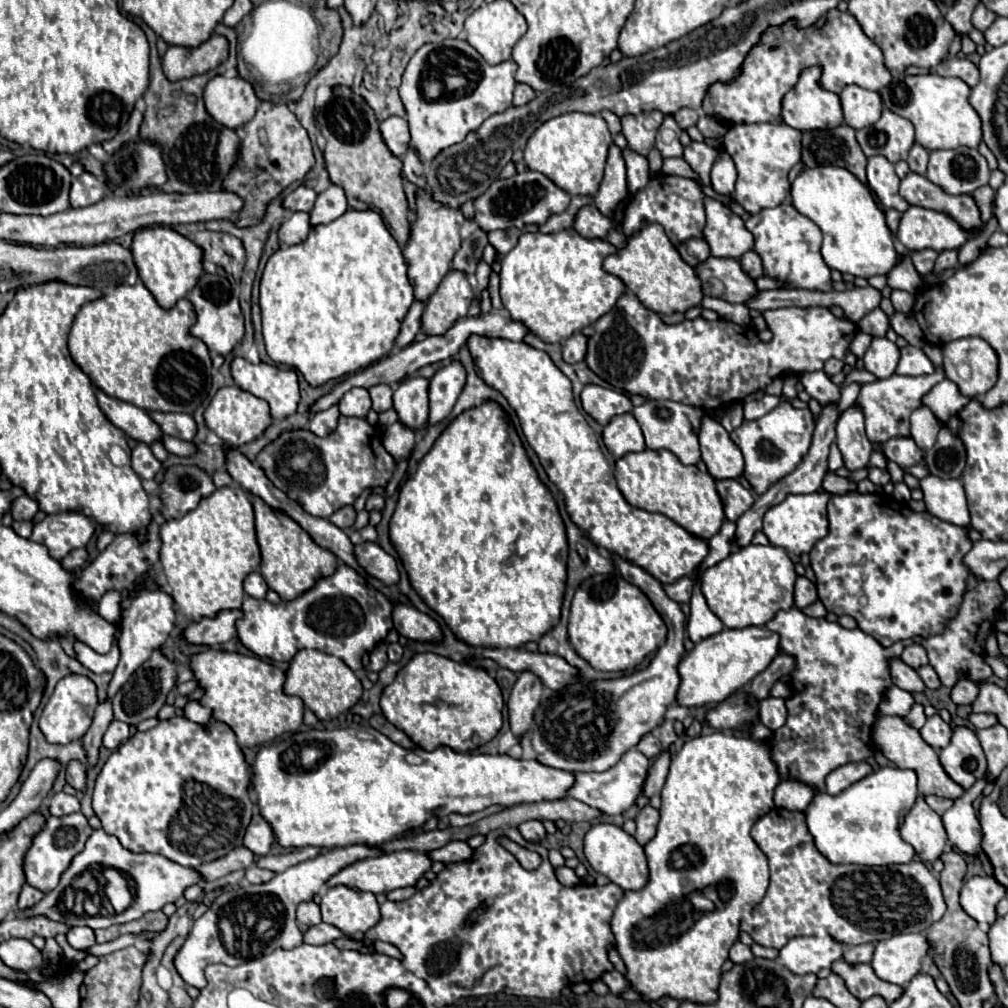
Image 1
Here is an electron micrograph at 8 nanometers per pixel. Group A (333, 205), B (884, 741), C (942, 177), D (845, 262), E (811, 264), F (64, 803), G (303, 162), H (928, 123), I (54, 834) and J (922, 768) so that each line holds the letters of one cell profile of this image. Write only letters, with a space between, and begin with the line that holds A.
A
B J
C
D
E
F
G
H
I

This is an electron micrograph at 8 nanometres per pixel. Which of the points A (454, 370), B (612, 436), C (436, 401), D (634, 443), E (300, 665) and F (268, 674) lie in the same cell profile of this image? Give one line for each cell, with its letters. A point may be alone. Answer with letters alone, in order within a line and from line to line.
A C
B D
E
F

